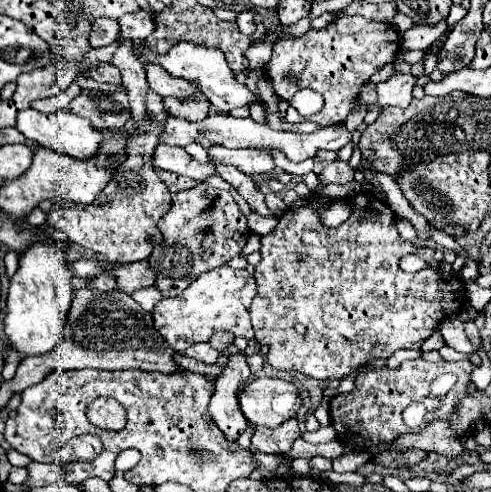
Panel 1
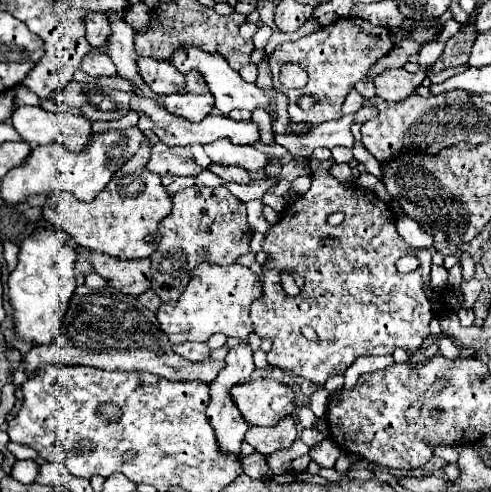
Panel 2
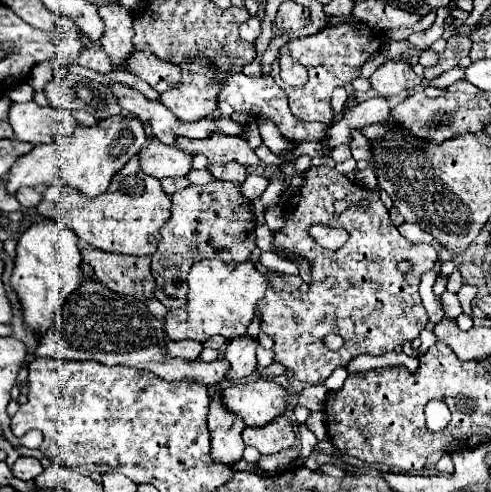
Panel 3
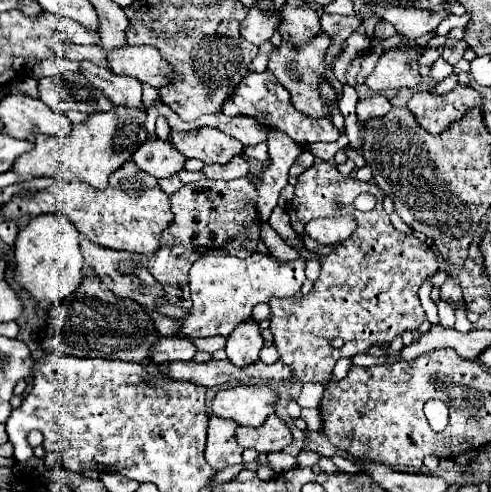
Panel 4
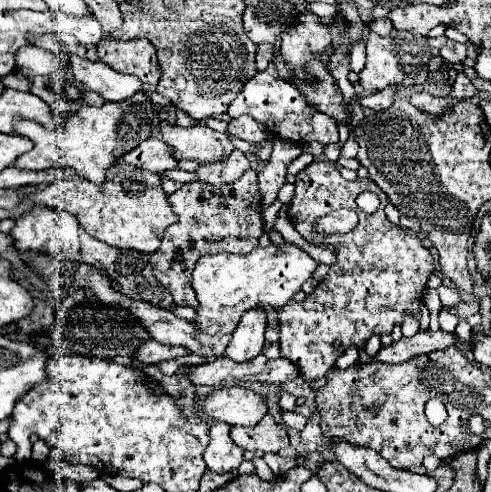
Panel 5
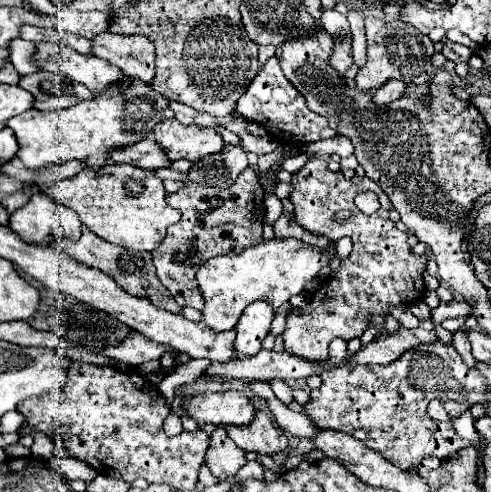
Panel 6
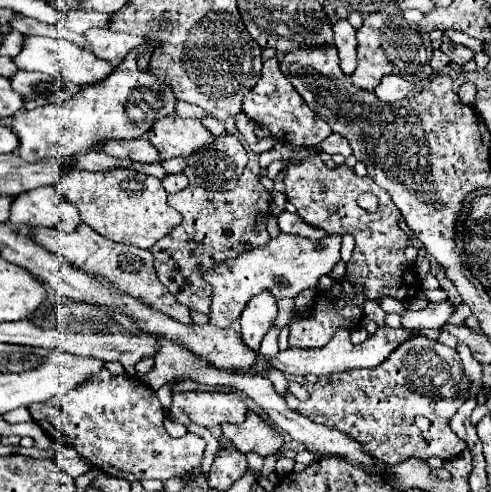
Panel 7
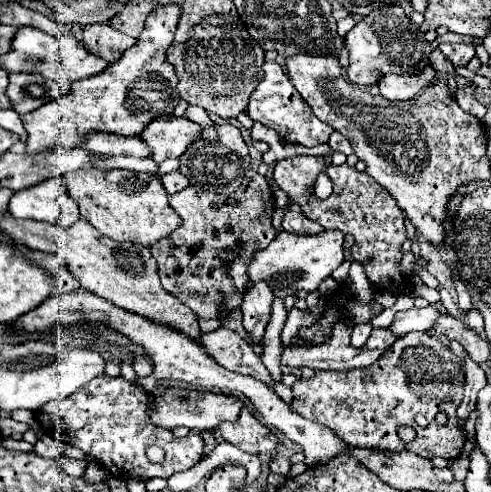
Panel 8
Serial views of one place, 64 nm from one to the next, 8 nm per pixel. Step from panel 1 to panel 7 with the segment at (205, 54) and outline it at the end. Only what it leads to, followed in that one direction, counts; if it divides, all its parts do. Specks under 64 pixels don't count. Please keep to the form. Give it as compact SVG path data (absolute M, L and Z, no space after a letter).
M272 58L266 60L262 66L262 76L258 80L258 84L250 90L250 94L244 98L244 106L242 110L248 114L248 118L252 118L256 124L266 126L274 136L278 136L284 142L296 144L296 146L318 146L322 144L330 134L331 128L320 120L310 108L308 104L304 104L302 96L294 90L294 86L288 82L288 78L282 74L280 64Z

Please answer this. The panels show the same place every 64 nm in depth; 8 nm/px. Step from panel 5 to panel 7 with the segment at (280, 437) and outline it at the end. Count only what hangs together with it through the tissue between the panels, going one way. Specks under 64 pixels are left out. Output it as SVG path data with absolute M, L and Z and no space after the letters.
M248 410L248 416L242 424L224 424L222 432L244 454L256 452L260 456L268 456L276 454L284 444L282 434L252 410Z

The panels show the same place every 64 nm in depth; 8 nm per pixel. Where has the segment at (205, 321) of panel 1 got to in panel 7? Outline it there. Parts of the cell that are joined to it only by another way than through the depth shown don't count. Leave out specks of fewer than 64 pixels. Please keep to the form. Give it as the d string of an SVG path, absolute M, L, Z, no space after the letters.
M278 234L266 246L254 248L234 260L216 264L204 278L212 284L214 300L210 308L210 322L218 328L228 328L244 310L246 302L262 292L270 290L278 300L286 296L298 296L302 290L314 290L322 276L330 274L340 262L340 236L328 234L322 240L310 240L296 234Z

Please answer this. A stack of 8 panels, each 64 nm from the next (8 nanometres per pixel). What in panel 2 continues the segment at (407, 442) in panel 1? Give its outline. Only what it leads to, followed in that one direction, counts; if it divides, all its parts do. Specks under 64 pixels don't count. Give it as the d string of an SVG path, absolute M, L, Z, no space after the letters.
M438 446L438 448L434 448L434 454L446 462L456 462L458 452L460 452L460 446Z

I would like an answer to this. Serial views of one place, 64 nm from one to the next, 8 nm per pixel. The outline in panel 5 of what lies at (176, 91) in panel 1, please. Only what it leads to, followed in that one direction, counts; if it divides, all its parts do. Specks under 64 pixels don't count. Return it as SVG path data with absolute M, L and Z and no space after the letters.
M102 36L102 40L96 44L96 50L98 50L98 58L102 62L106 62L108 66L112 66L114 70L118 72L124 72L124 74L132 74L136 78L142 80L142 84L148 84L148 86L156 86L158 80L160 80L160 66L158 66L158 60L156 60L156 48L152 46L150 40L120 40L120 38L114 38L114 36Z

